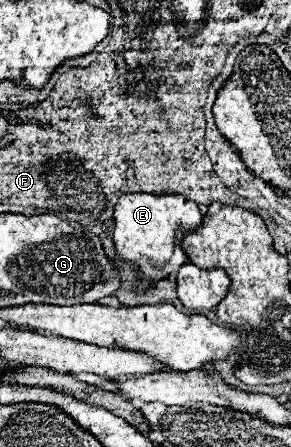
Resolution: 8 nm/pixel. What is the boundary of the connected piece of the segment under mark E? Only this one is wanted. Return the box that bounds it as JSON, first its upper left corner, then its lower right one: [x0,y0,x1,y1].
[113,193,203,295]

